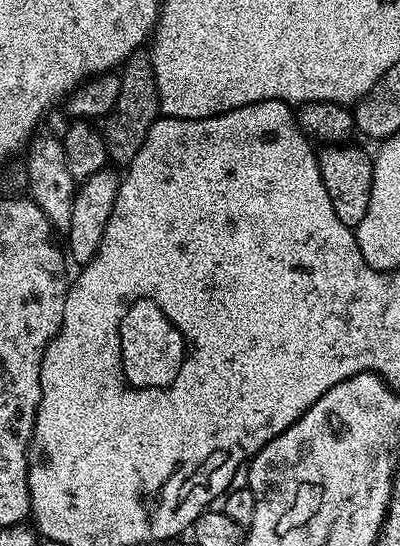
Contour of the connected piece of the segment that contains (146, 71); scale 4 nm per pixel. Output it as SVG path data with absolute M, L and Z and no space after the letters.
M135 54L120 69L120 98L116 98L116 106L105 117L106 128L101 129L107 157L115 165L128 166L136 158L136 150L144 146L144 138L148 138L148 130L159 116L154 67L149 55Z

